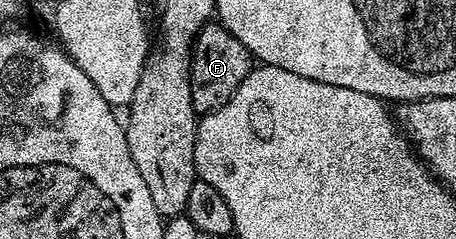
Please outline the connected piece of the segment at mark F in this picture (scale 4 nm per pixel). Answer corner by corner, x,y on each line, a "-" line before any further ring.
210,20
200,29
192,52
192,75
190,76
190,92
197,115
203,116
212,110
220,109
226,100
236,92
238,84
246,80
246,76
254,68
252,54
219,21

